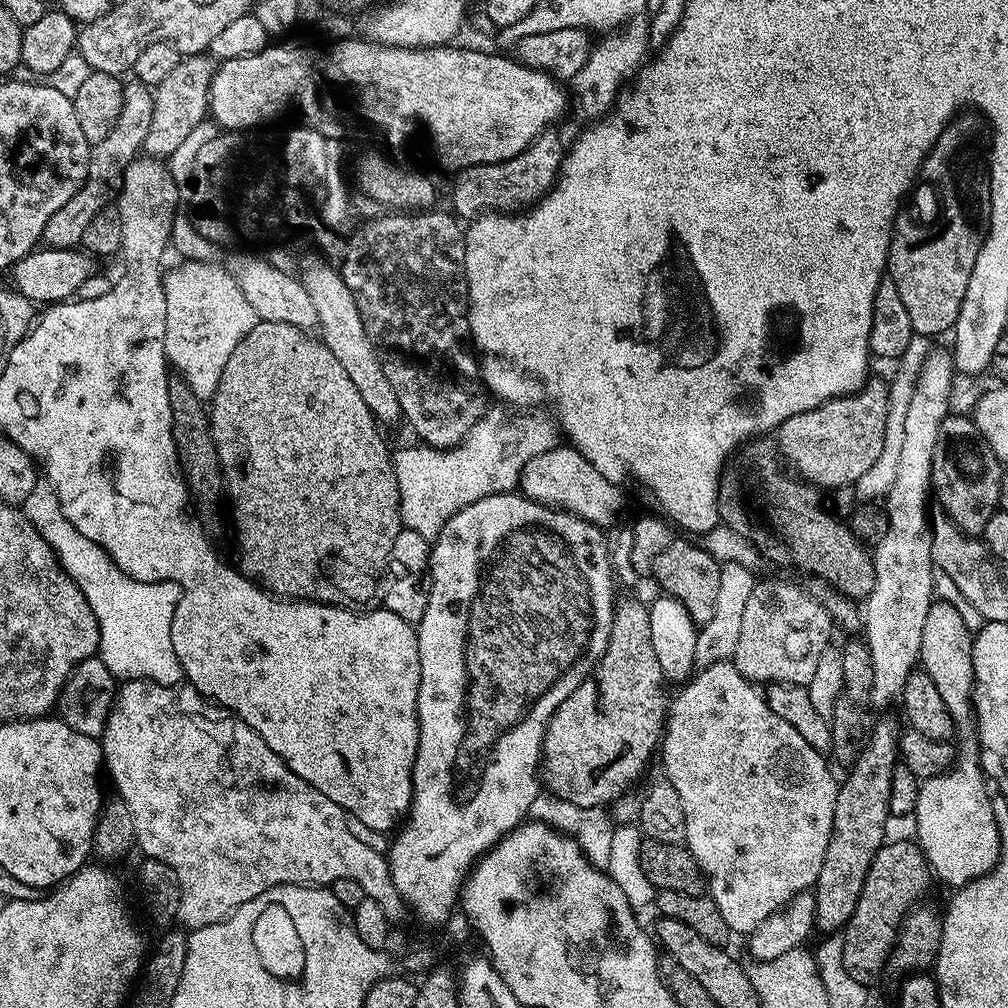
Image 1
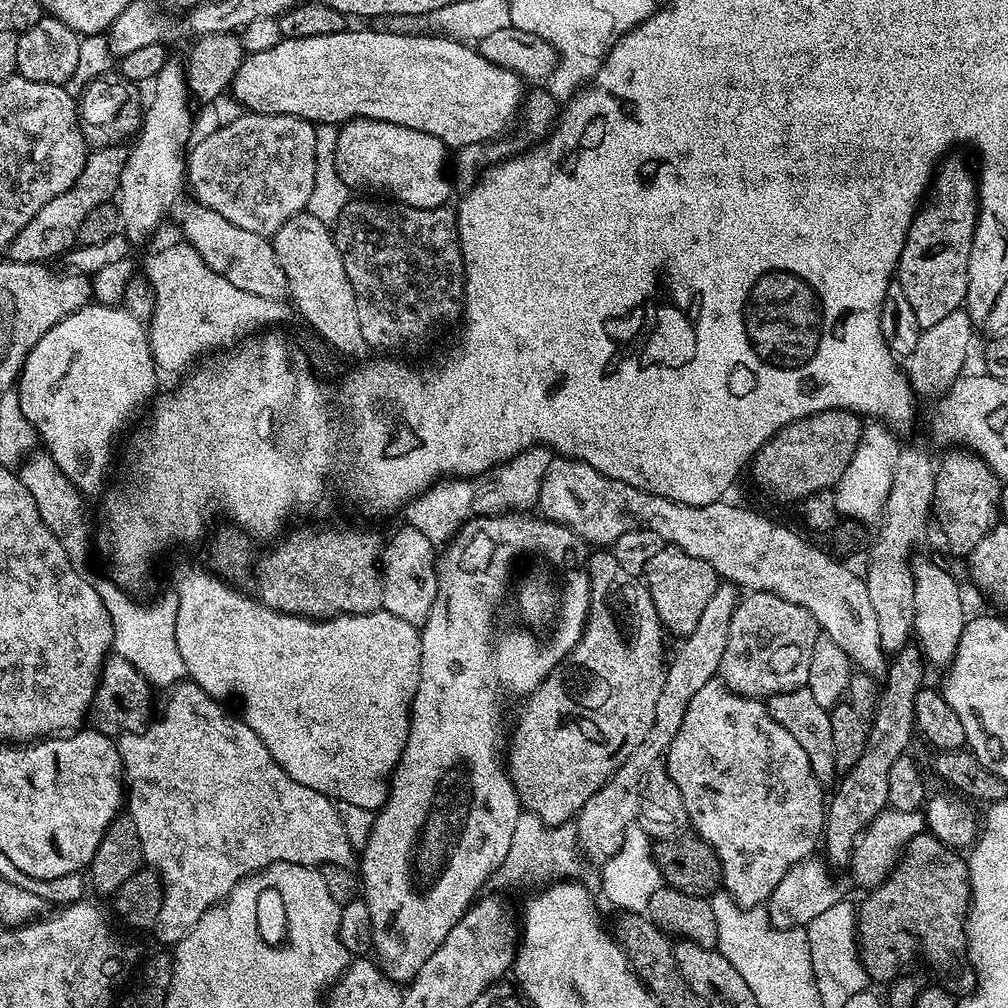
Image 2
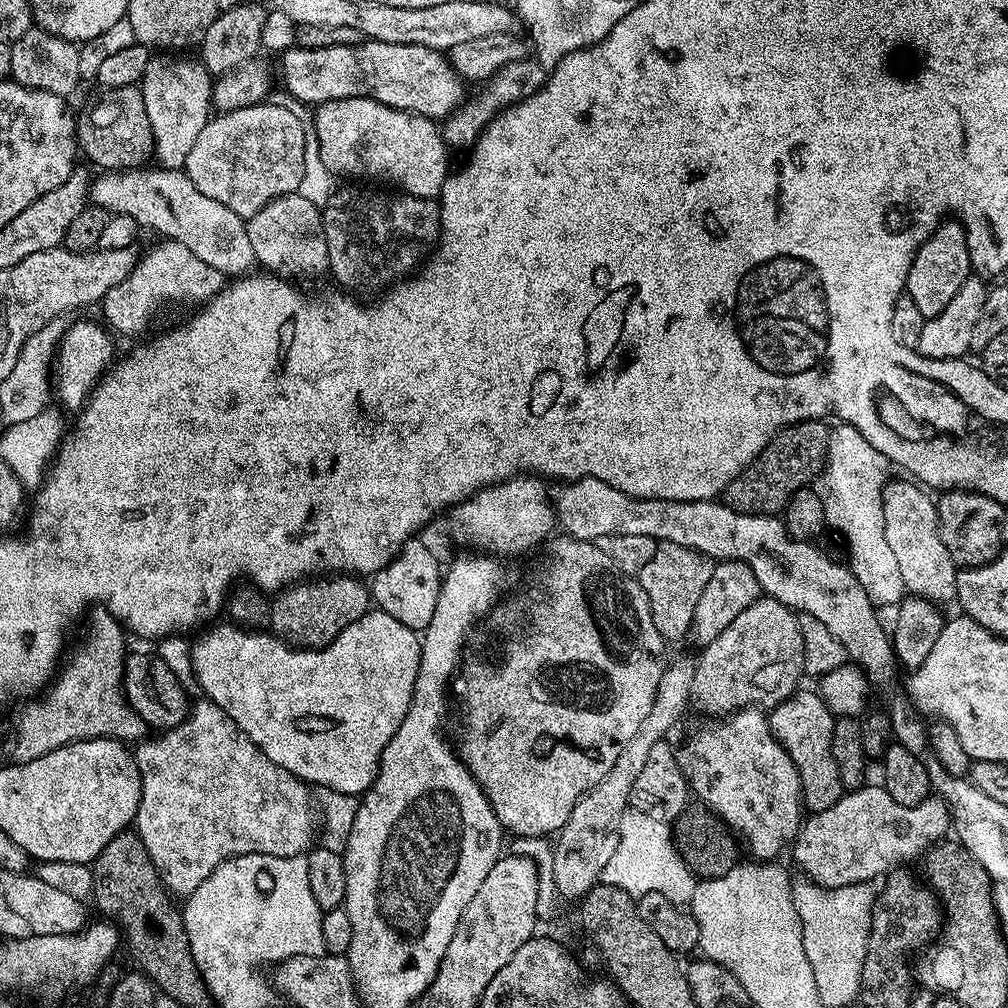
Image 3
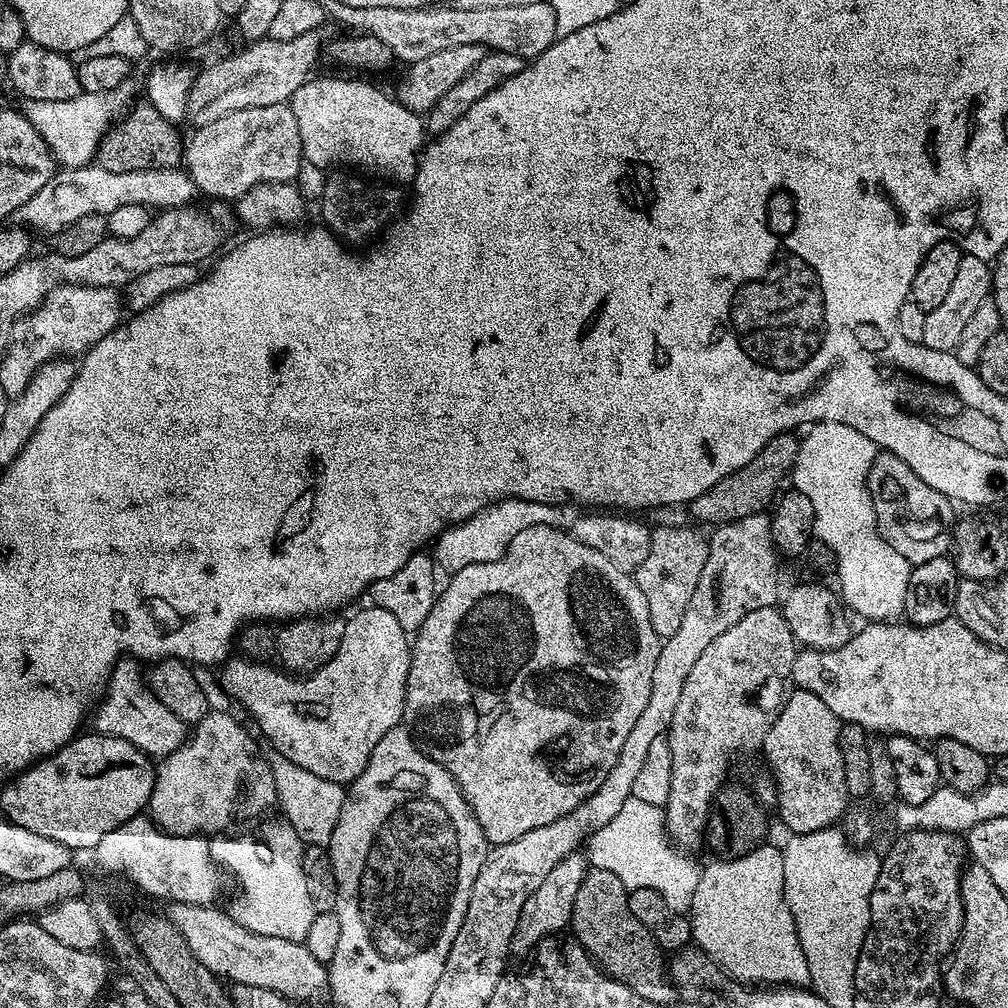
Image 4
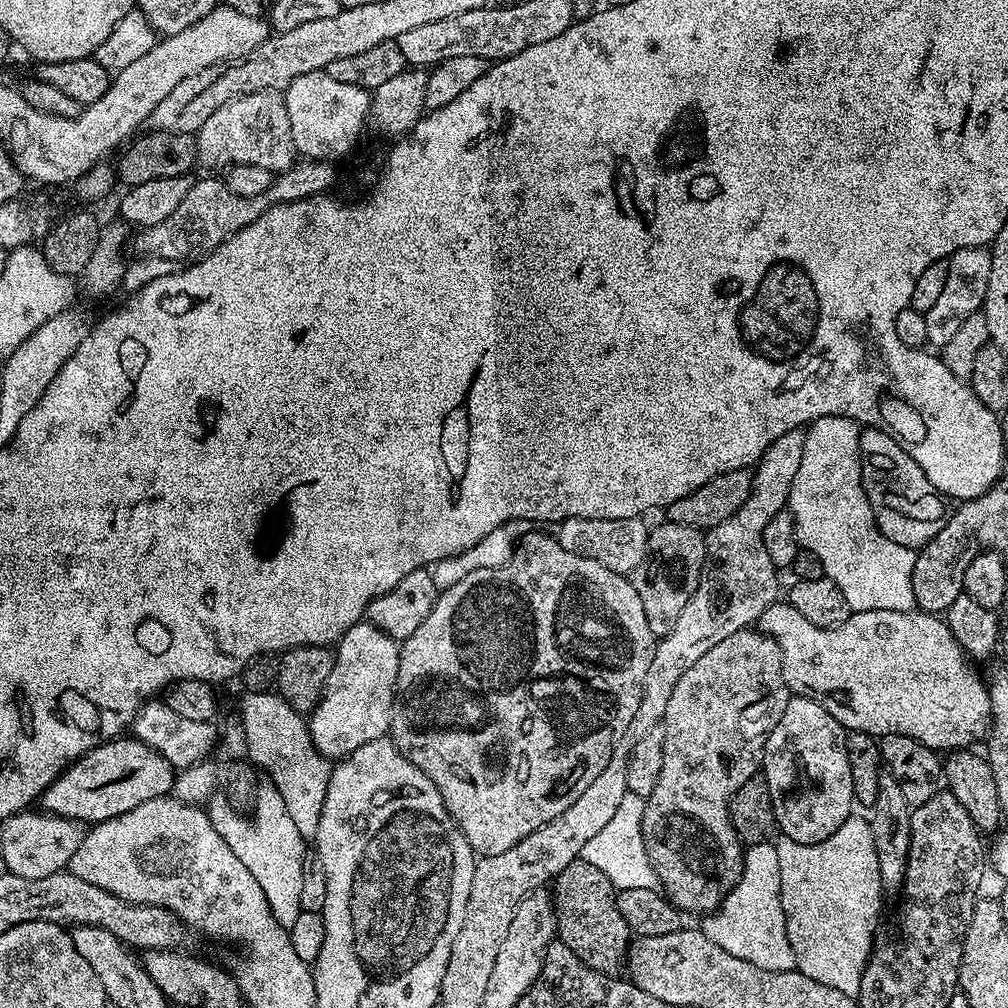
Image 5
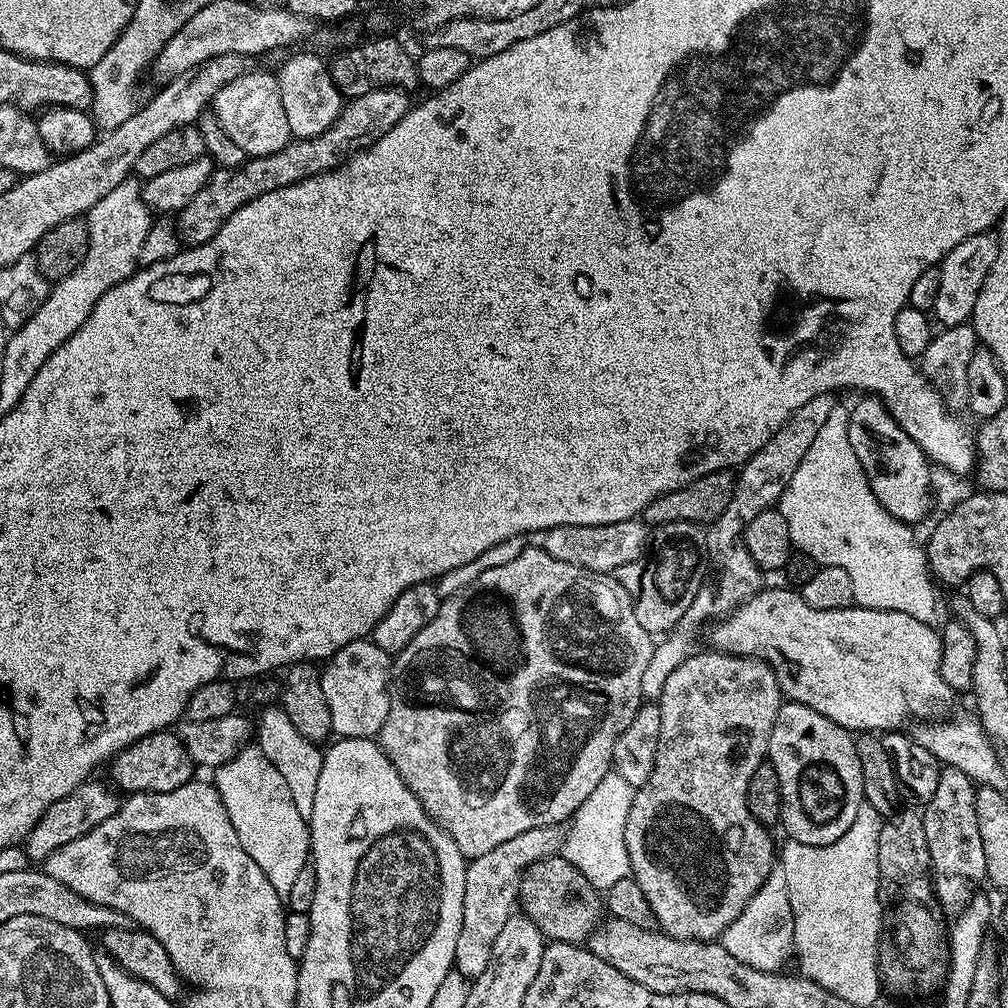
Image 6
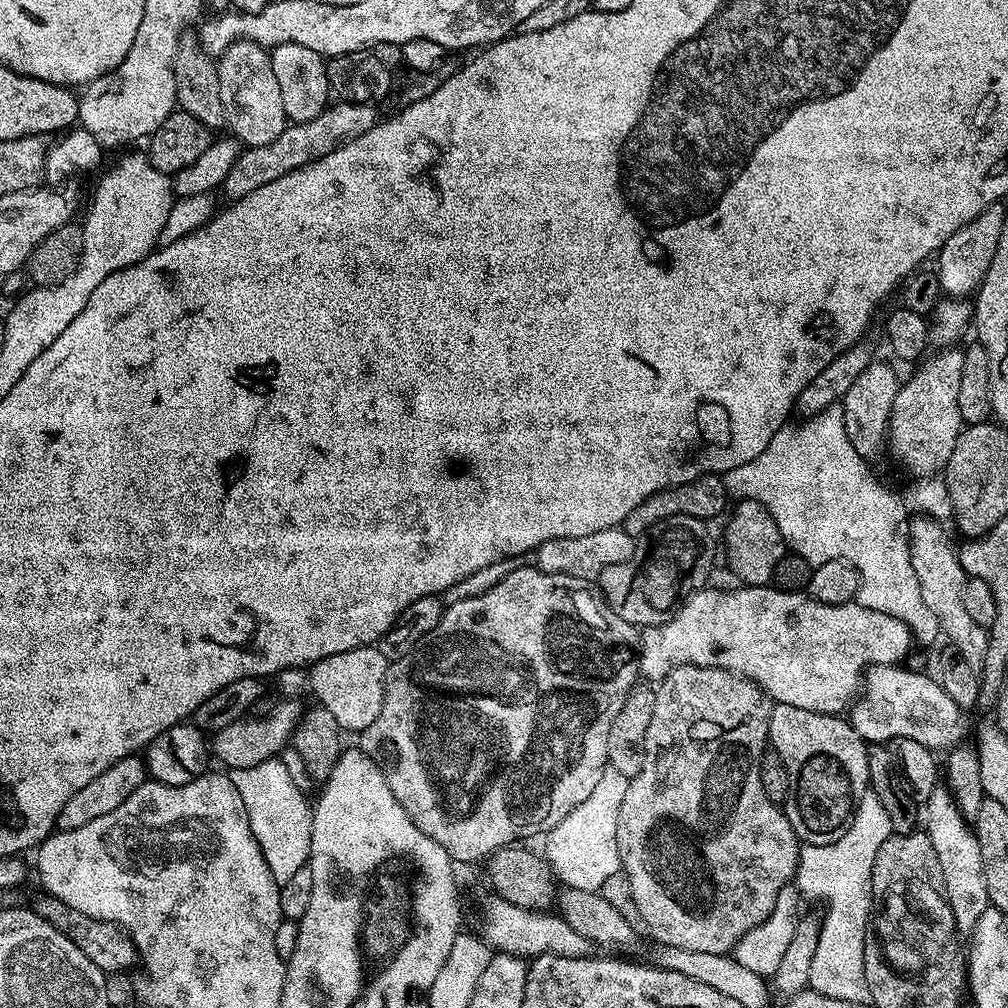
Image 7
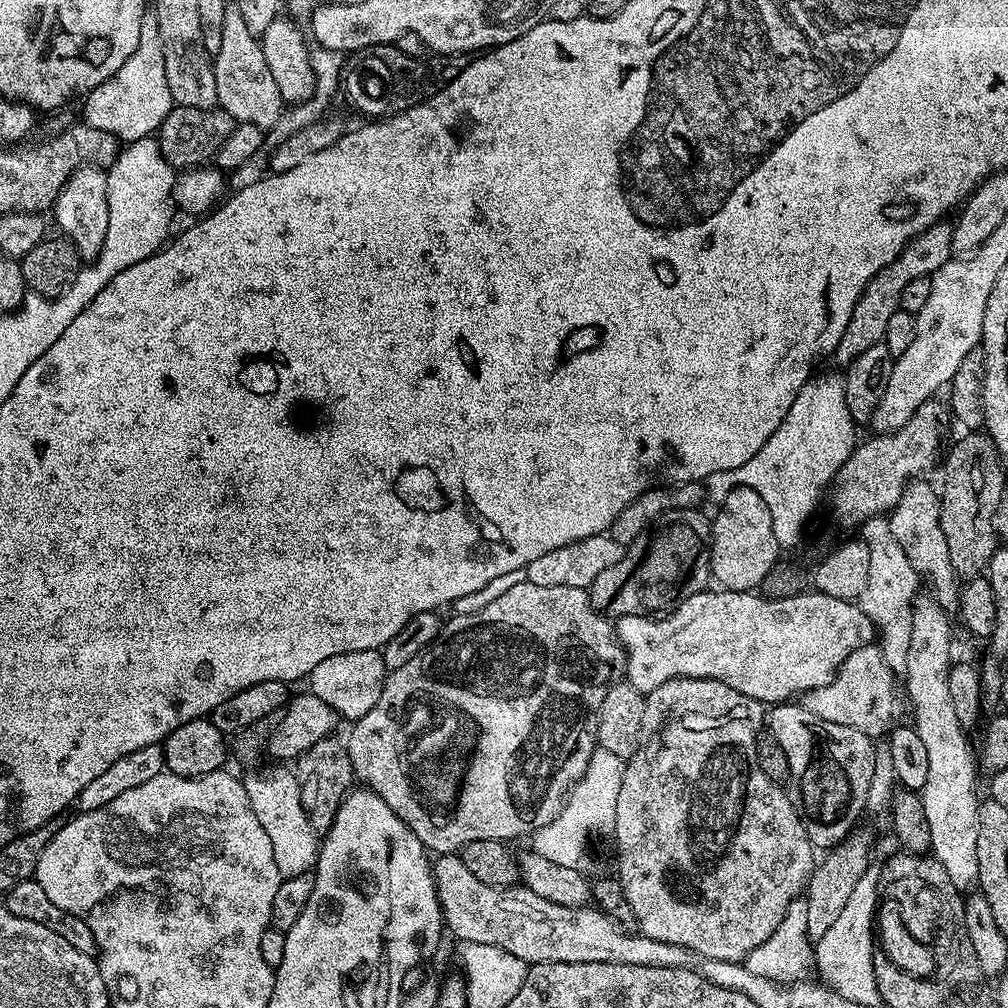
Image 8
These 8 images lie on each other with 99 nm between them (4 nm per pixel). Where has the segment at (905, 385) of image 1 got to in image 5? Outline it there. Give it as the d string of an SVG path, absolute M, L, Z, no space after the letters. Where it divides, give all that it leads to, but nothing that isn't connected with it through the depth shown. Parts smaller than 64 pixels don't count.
M823 416L812 421L807 425L804 437L806 446L802 450L802 463L798 466L798 475L794 478L794 486L790 486L790 498L788 499L787 511L792 513L796 523L796 543L803 551L814 554L818 562L822 562L824 575L829 576L834 583L842 590L842 596L846 598L849 609L852 612L865 612L866 610L902 610L911 612L916 608L916 598L914 596L914 586L912 585L912 575L914 574L914 562L916 561L916 552L911 548L890 542L886 534L880 532L880 527L876 525L876 516L872 513L870 502L864 493L862 478L860 477L860 434L862 428L855 420L845 416Z

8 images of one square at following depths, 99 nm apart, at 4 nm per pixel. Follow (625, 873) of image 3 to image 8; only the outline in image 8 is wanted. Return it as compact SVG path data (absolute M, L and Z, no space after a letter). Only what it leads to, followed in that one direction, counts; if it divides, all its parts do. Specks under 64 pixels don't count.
M602 747L592 752L587 764L586 774L580 781L576 794L570 794L563 809L554 820L546 826L537 828L531 837L532 850L560 866L583 871L587 869L588 850L586 848L590 835L600 834L615 827L617 802L622 788L625 761L616 754Z

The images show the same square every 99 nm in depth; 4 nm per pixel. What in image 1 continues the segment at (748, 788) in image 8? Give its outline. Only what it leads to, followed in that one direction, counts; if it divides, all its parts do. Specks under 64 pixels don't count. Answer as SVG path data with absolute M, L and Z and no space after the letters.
M761 579L754 586L749 601L746 602L746 611L742 614L742 634L738 636L736 653L731 663L745 678L760 686L769 684L799 684L807 686L810 678L814 678L814 670L818 667L818 658L829 651L828 639L832 636L834 621L824 609L815 595L803 592L796 584L787 584L784 580Z

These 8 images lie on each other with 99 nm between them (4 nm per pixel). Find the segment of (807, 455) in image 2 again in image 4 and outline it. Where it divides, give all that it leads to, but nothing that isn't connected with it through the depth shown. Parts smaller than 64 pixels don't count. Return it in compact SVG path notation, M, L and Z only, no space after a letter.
M783 432L782 435L774 437L749 464L742 466L742 470L726 474L726 478L722 478L722 482L714 482L714 486L710 486L706 494L698 494L698 498L691 500L686 506L687 515L691 519L693 516L694 519L701 520L704 524L719 526L741 520L755 512L765 511L777 499L796 465L800 440L794 437L792 432Z

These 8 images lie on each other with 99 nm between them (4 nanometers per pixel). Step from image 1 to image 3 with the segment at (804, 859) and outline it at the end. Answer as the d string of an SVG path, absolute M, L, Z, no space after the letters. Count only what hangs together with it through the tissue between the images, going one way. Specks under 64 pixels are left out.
M741 708L733 711L731 714L725 715L723 718L716 718L713 724L704 724L692 737L688 740L688 745L683 749L682 747L678 752L678 759L680 761L680 769L684 771L684 777L688 780L688 786L693 797L696 796L701 800L701 805L707 806L711 811L715 812L733 833L753 852L755 859L760 862L772 862L777 859L776 856L780 851L787 849L795 840L796 835L800 832L800 825L806 816L806 809L804 807L804 796L800 792L800 779L798 778L798 772L794 766L794 762L790 758L790 754L786 754L786 750L780 744L779 740L774 738L774 734L770 730L768 725L768 716L759 708Z

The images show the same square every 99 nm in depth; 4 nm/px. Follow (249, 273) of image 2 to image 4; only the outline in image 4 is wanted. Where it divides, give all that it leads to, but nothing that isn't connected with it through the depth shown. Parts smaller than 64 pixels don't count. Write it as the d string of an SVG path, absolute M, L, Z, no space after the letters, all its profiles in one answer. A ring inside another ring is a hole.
M93 162L81 168L60 168L16 211L15 219L29 233L45 232L52 238L59 237L66 226L78 222L78 218L102 216L107 218L122 206L143 206L149 210L182 208L193 203L198 189L187 171L180 168L159 168L158 170L132 170L130 174L114 174L114 170L101 168ZM156 208L156 209L155 209ZM21 220L21 221L20 221Z

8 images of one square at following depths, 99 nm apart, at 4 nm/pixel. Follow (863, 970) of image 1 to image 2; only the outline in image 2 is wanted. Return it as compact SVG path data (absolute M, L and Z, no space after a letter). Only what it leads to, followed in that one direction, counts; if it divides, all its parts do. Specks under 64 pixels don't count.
M925 830L919 832L904 847L904 853L894 865L888 877L867 893L864 902L858 906L856 913L856 942L860 946L860 961L866 970L869 981L887 985L896 979L900 967L900 931L912 932L914 939L920 943L924 956L940 972L956 976L960 972L960 956L968 951L968 901L972 898L968 861L957 849L943 844L937 836Z

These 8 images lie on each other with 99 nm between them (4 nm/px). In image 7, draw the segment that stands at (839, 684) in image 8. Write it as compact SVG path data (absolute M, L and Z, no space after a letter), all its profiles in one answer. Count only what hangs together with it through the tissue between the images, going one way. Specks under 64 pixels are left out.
M874 664L867 672L864 673L864 683L862 685L862 691L858 699L851 705L850 713L850 723L852 729L858 733L861 738L864 739L869 745L874 744L887 744L890 740L897 740L898 738L914 738L914 742L922 742L922 746L931 748L933 750L941 750L940 748L948 748L947 750L952 750L961 743L960 740L968 732L968 720L966 717L965 709L958 706L958 702L954 702L954 698L950 698L950 694L946 694L946 690L940 684L939 679L927 676L924 672L911 672L910 669L904 668L908 666L901 666L900 664Z

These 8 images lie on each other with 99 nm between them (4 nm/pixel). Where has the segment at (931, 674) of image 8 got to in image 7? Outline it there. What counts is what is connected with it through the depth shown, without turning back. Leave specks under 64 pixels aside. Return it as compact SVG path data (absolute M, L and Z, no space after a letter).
M938 786L934 794L930 794L926 805L926 824L927 820L928 837L930 842L934 842L938 862L942 862L944 892L948 895L956 930L961 934L971 934L974 926L978 926L978 918L981 917L982 912L990 907L986 894L986 874L982 870L982 850L978 846L978 838L970 827L969 821L960 813L960 808L947 787Z

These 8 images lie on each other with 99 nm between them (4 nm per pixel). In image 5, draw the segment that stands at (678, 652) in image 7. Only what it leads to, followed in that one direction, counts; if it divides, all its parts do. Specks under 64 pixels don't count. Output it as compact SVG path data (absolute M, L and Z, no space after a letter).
M777 602L760 615L758 628L759 631L765 632L770 638L774 638L774 642L778 642L778 646L782 650L784 681L789 693L816 700L839 724L843 724L845 729L853 732L868 732L877 738L889 736L890 734L902 734L922 742L927 748L964 750L969 746L976 746L979 740L981 743L987 737L992 727L990 694L988 693L985 677L983 675L980 677L972 669L975 667L970 663L968 657L965 656L962 646L956 641L954 634L950 634L950 626L947 619L941 618L939 615L919 610L911 612L903 612L902 610L866 610L865 612L852 612L848 620L838 626L823 628L822 626L814 626L814 622L810 622L803 614L798 614L798 610L794 610L792 604Z

